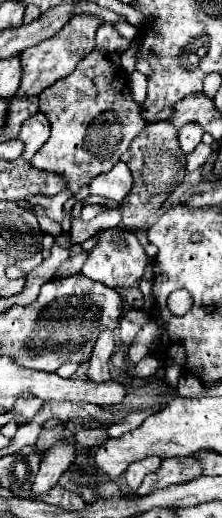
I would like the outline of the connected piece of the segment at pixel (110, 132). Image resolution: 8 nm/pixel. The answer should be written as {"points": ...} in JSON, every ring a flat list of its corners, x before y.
{"points":[[99,49,83,57,69,77,47,87,39,95,39,109,51,121,51,137,33,155,31,165,61,173,67,181,67,189,73,193,79,193,91,177,111,171,129,149,129,143,147,125,143,105,135,103,131,97,129,75,113,65,109,55,103,55]]}

